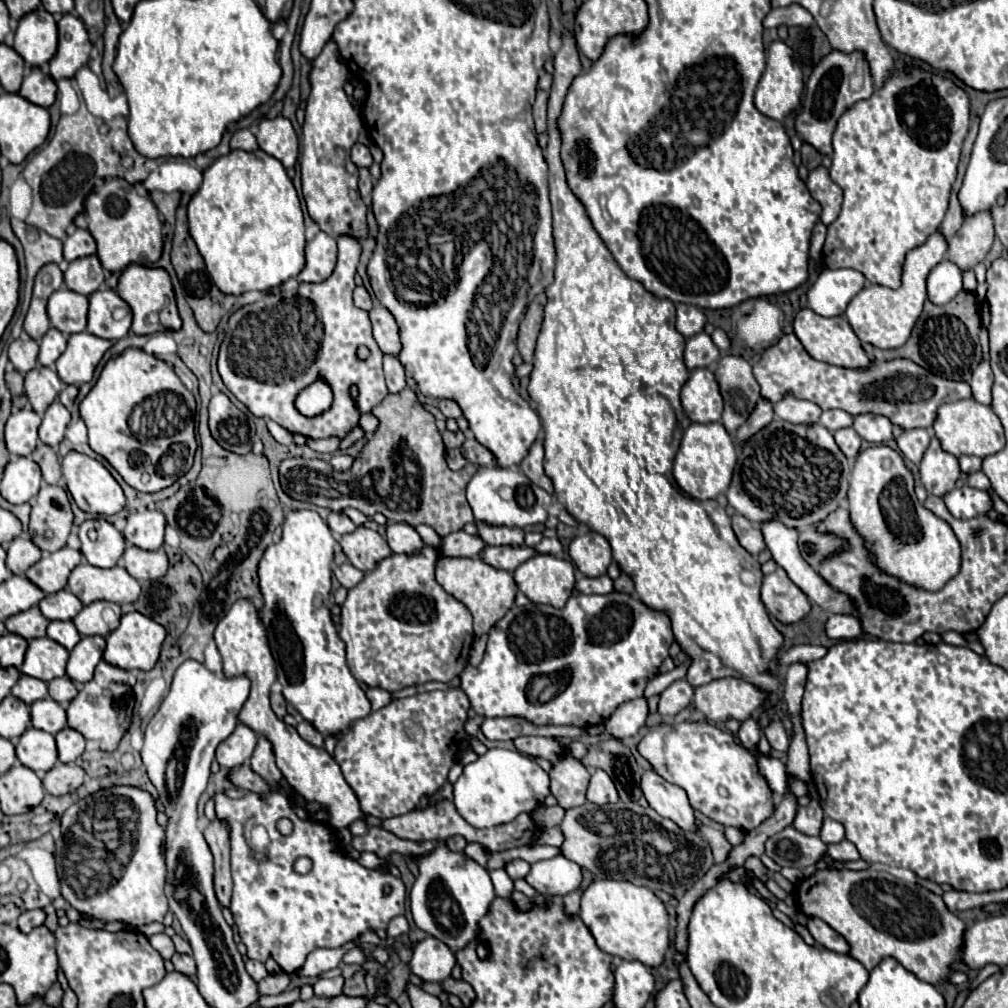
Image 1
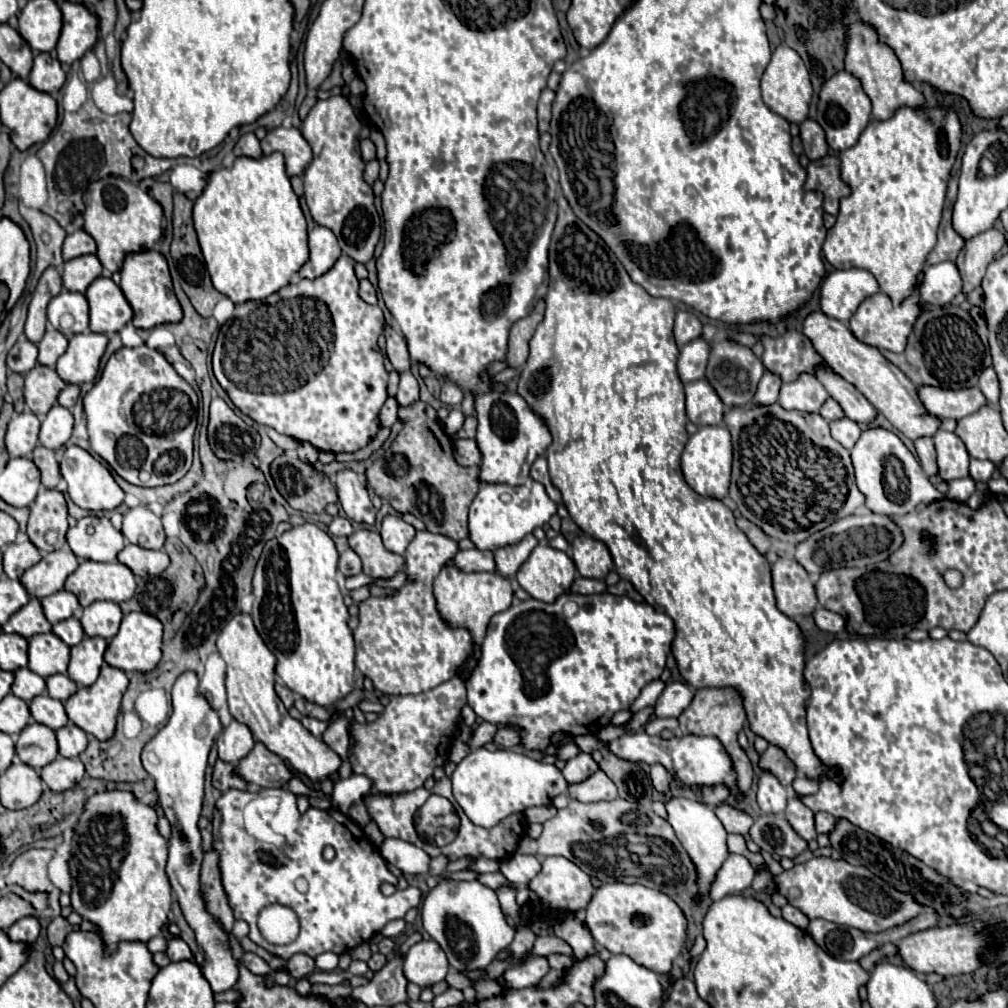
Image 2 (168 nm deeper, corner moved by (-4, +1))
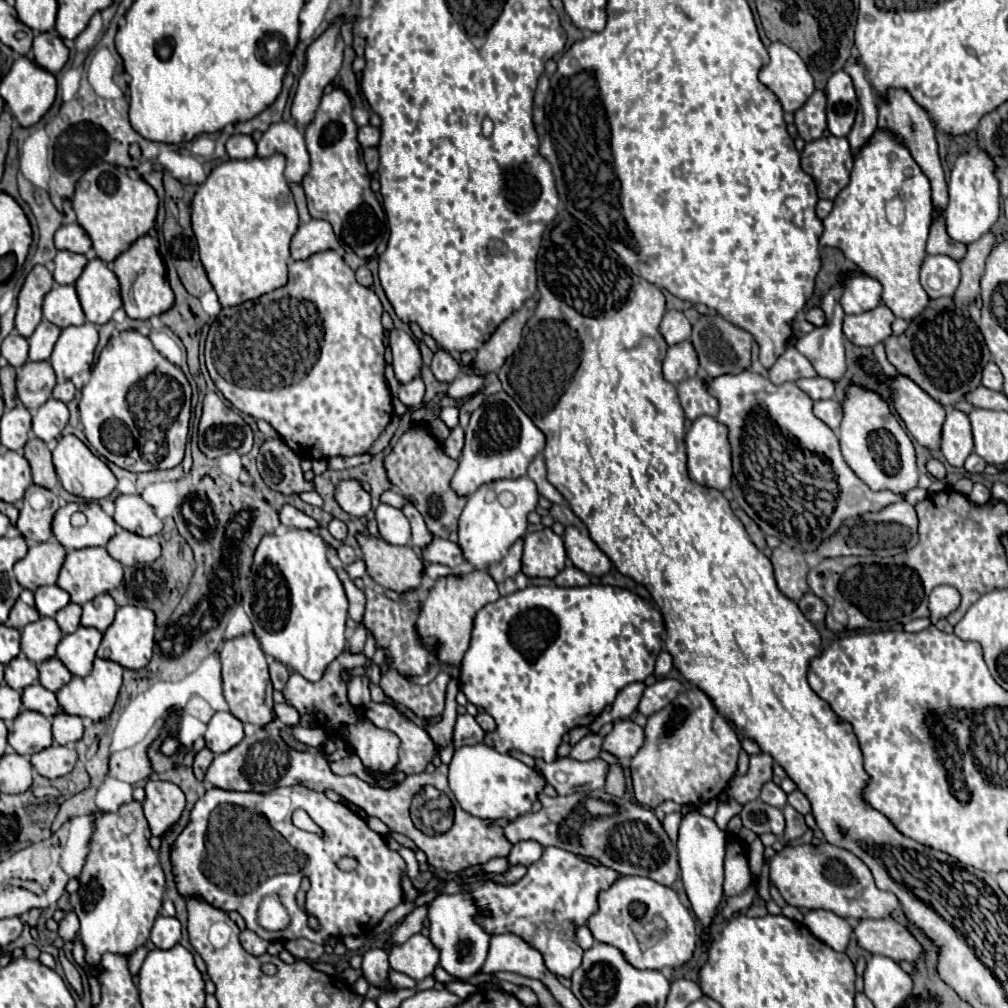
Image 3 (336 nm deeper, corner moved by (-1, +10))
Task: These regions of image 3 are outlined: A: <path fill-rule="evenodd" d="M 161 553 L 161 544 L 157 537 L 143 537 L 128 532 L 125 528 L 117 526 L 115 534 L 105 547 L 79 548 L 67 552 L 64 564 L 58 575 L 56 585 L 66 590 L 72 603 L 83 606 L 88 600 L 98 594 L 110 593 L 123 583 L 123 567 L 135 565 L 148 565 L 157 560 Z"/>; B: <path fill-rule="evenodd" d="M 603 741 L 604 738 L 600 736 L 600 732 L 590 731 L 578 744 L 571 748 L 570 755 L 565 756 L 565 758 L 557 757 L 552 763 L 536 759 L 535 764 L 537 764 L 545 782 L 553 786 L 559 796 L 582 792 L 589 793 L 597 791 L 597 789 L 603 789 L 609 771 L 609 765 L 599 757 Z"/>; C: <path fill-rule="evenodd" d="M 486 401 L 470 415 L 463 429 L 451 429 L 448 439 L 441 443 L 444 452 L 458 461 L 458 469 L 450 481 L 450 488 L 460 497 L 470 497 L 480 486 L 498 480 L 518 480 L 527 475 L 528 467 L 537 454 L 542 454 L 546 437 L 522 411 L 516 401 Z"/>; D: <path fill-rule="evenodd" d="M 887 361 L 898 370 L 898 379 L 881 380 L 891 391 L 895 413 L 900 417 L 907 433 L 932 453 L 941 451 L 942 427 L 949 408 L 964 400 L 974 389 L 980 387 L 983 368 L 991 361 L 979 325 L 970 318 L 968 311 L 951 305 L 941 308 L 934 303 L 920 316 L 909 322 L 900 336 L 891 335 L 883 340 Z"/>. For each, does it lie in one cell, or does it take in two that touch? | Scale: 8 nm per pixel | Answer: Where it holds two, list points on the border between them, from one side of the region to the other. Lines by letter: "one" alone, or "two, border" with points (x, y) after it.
A: two, border (105, 547), (113, 557), (123, 566)
B: two, border (569, 757), (582, 761), (598, 757)
C: two, border (464, 429), (464, 441), (457, 459)
D: two, border (899, 375), (909, 377), (945, 410)

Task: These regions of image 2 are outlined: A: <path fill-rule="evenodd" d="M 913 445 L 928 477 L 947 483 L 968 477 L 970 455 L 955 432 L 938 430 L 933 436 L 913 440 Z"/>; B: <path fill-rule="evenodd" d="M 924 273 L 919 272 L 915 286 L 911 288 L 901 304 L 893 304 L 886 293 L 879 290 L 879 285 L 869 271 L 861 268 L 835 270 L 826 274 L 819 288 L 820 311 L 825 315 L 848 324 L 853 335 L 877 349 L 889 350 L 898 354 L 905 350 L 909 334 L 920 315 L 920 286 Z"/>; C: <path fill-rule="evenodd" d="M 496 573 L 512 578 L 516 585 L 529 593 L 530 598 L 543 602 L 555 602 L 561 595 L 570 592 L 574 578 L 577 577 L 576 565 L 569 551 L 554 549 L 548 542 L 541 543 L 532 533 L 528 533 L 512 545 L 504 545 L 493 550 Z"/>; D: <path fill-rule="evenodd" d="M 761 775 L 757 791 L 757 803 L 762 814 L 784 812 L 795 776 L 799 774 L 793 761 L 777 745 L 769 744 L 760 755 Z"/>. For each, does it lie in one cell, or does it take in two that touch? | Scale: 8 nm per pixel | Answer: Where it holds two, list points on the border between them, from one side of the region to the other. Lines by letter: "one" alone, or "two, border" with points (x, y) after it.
A: two, border (932, 436), (935, 457), (937, 477)
B: two, border (879, 290), (867, 296), (856, 307), (848, 323)
C: two, border (539, 541), (516, 570), (514, 579)
D: two, border (762, 770), (770, 771), (790, 789)

